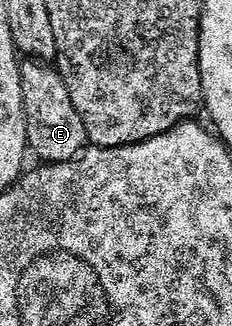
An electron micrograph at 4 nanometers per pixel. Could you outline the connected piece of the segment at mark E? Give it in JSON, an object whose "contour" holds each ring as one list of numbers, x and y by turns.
{"contour":[[30,58,21,63,20,75,24,110,29,118,29,143,33,153,38,154,38,160,46,164,69,162,83,153,89,145,88,129,74,107,73,97,70,96,63,74,45,61]]}

